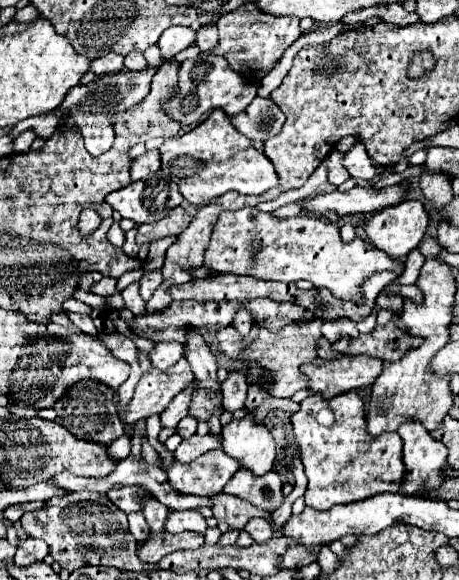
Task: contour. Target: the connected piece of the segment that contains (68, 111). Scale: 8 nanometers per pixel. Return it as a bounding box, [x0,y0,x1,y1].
[57,65,157,155]

